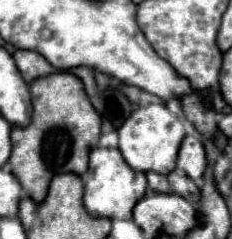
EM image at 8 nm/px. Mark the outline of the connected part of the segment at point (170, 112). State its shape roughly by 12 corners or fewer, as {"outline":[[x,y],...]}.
{"outline":[[179,101],[137,108],[119,128],[133,170],[175,170],[195,128]]}

